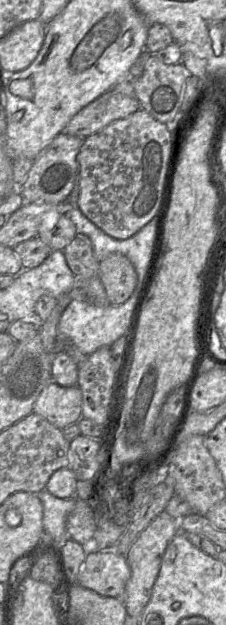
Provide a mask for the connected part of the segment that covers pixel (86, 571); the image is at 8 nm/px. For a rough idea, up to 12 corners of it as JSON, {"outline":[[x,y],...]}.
{"outline":[[90,551],[74,583],[122,598],[129,577],[124,555]]}

